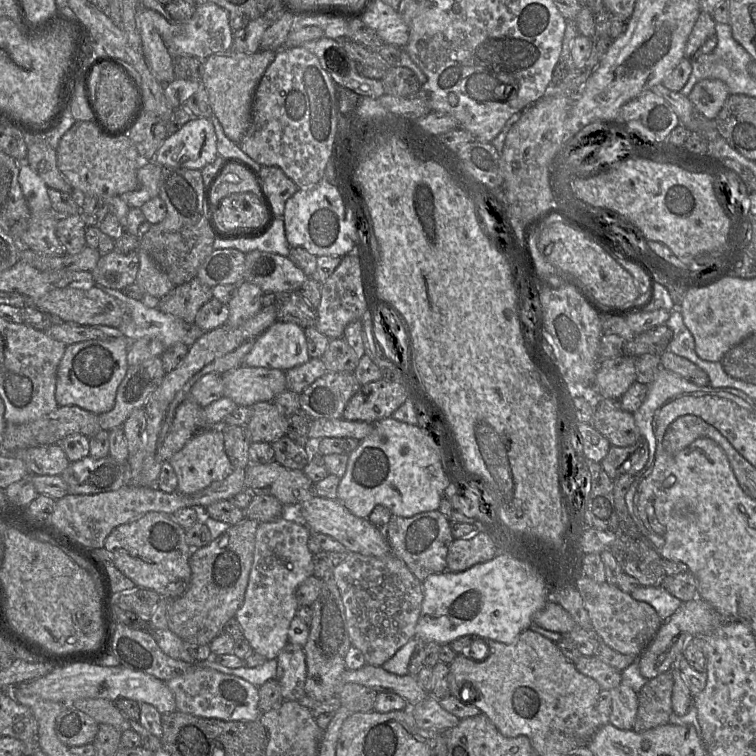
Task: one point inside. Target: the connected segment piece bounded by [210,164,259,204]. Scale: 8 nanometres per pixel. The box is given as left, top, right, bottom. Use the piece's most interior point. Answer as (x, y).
(235, 179)

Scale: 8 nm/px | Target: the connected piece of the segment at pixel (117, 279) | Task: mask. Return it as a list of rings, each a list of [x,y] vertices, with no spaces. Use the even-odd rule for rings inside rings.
[[[113,250],[101,255],[91,273],[96,286],[122,291],[136,282],[138,269],[137,252],[122,254]]]

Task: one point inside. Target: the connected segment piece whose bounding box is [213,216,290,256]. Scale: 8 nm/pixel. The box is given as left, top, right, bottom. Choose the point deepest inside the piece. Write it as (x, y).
(274, 240)

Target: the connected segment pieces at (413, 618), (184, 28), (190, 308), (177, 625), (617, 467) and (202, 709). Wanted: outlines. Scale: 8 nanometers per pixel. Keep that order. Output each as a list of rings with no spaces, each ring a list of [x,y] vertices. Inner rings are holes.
[[[348,552],[348,557],[331,571],[339,589],[346,612],[347,630],[351,645],[359,649],[366,664],[382,666],[403,645],[415,637],[416,625],[424,598],[422,582],[408,569],[406,564],[393,554],[383,557],[364,556]]]
[[[214,3],[198,5],[194,14],[181,25],[181,32],[167,40],[173,56],[194,56],[201,60],[213,54],[226,54],[231,51],[234,34],[229,25],[228,12]]]
[[[195,277],[189,282],[175,286],[162,297],[158,309],[189,325],[195,324],[198,311],[204,304],[213,299],[212,288]]]
[[[245,518],[208,545],[192,549],[190,586],[185,594],[170,601],[167,612],[168,629],[186,645],[209,645],[223,632],[227,621],[235,617],[248,585],[258,526],[257,521]]]
[[[640,439],[631,446],[618,447],[611,445],[606,457],[600,462],[611,479],[622,474],[636,475],[646,465],[649,458],[647,441]]]
[[[190,666],[184,674],[166,681],[166,685],[174,695],[176,710],[183,713],[224,721],[257,720],[261,714],[259,687],[234,675]]]

